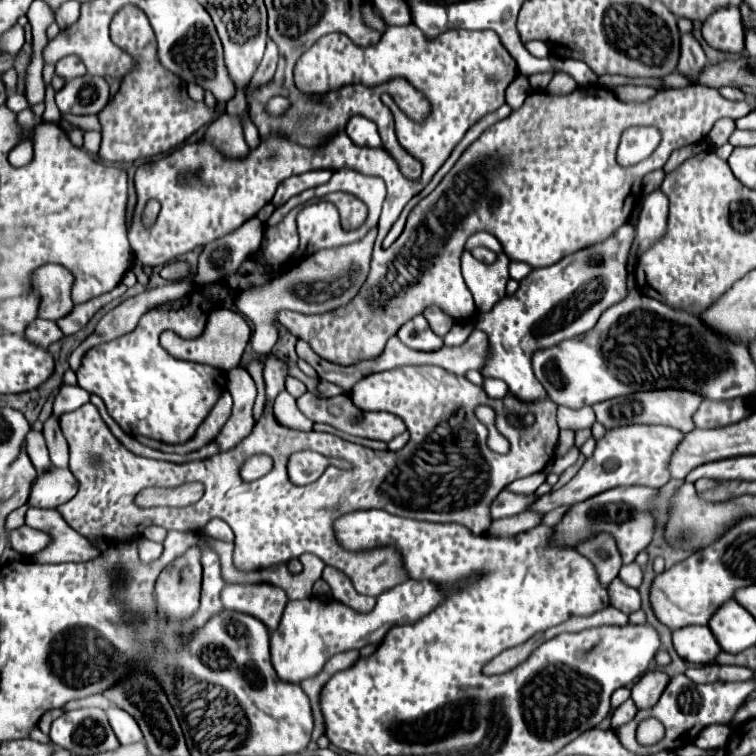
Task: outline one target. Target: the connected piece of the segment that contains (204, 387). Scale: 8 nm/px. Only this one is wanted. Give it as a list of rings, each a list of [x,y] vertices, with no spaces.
[[[188,294],[182,300],[166,302],[156,310],[146,312],[134,332],[88,350],[76,372],[78,386],[98,394],[104,400],[108,414],[126,434],[142,434],[162,442],[188,440],[226,388],[226,374],[202,364],[172,358],[160,346],[158,338],[162,330],[174,330],[184,338],[198,336],[210,310],[218,306],[232,308],[234,304],[232,300],[228,300],[228,304],[212,304],[210,300],[200,298],[200,294]]]

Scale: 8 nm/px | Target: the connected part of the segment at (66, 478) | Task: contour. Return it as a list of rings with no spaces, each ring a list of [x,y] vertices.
[[[50,468],[50,472],[36,478],[28,504],[36,508],[58,508],[60,504],[68,502],[76,490],[76,478],[68,468]]]

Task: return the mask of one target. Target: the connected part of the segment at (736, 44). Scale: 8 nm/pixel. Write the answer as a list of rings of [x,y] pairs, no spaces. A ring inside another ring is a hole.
[[[724,6],[710,14],[702,24],[704,40],[724,52],[744,50],[744,26],[738,6]]]

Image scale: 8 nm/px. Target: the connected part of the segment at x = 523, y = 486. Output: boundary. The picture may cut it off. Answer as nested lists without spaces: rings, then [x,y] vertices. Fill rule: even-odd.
[[[538,472],[538,474],[532,474],[532,476],[526,476],[526,478],[520,478],[520,480],[512,482],[512,484],[508,486],[508,490],[518,492],[518,494],[530,494],[530,492],[534,492],[544,480],[546,480],[546,474],[544,474],[544,472]]]

